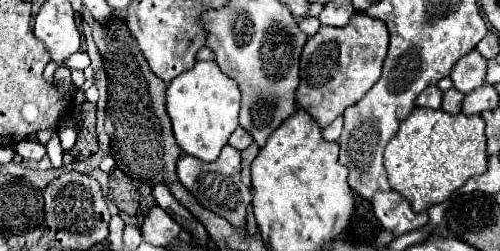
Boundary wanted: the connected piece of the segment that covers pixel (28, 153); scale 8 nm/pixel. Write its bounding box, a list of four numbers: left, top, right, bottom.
[16,140,46,160]

